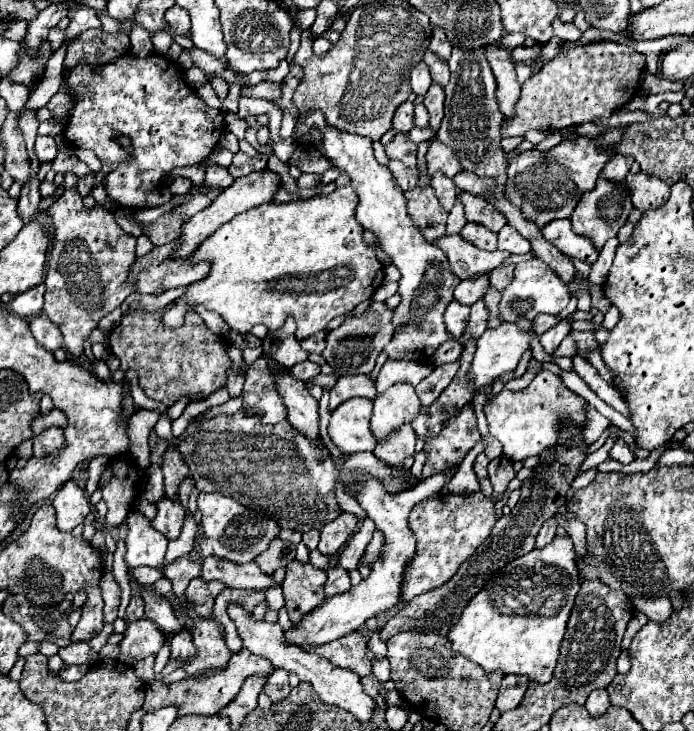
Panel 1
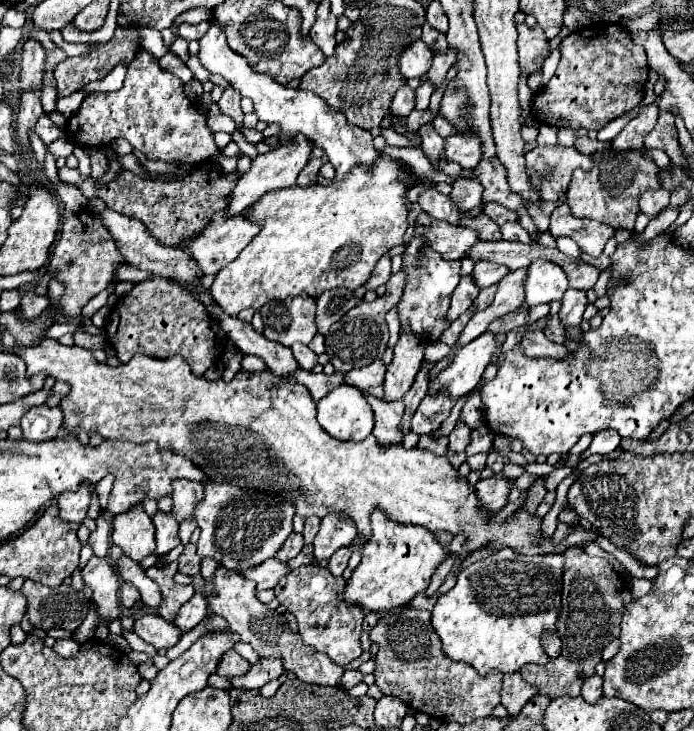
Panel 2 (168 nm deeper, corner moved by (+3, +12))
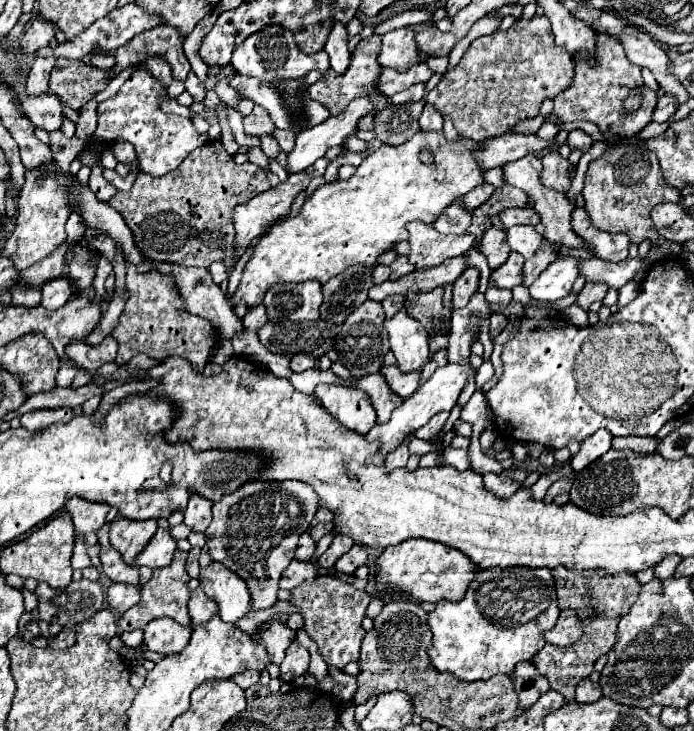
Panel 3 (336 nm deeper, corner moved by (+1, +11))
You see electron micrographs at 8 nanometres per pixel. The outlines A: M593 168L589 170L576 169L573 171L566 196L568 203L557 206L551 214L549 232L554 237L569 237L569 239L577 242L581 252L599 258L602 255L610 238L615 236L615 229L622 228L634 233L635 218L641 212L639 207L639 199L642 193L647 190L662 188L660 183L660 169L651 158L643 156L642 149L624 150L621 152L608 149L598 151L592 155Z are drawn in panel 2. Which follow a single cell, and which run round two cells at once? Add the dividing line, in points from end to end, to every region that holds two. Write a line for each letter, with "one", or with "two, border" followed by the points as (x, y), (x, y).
A: two, border (568, 203), (569, 211), (575, 217), (594, 219), (614, 229)

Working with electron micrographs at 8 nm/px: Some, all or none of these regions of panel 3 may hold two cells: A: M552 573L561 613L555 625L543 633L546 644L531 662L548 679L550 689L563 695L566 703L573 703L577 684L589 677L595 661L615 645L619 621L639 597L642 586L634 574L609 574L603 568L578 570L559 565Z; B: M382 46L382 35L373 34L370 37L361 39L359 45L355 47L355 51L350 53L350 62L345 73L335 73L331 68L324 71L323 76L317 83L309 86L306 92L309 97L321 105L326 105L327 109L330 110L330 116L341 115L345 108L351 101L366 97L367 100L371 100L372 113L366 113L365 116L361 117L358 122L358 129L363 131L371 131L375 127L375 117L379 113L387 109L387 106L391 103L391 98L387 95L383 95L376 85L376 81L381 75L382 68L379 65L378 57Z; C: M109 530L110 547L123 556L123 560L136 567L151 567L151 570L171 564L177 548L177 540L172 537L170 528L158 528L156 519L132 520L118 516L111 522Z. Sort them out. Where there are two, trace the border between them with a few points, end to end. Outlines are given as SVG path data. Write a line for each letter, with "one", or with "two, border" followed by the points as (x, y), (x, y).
A: two, border (561, 610), (569, 607), (576, 612), (582, 632), (566, 648), (546, 644)
B: one
C: two, border (158, 528), (135, 558), (134, 563)

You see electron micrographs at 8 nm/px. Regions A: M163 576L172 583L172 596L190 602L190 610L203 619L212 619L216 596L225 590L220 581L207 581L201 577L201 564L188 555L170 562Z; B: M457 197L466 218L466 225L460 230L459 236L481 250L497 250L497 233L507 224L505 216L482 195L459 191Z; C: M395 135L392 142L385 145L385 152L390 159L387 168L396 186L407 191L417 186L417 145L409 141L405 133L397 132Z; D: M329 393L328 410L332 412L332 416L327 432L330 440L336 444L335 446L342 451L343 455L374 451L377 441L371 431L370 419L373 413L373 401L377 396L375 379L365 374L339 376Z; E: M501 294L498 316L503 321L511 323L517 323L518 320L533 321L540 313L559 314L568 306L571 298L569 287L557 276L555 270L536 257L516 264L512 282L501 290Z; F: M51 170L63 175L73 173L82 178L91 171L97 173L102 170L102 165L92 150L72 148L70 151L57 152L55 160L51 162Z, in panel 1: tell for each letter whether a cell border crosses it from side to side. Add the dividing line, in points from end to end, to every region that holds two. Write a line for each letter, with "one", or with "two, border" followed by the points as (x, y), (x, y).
A: two, border (200, 577), (196, 576), (187, 585), (182, 598)
B: two, border (466, 221), (476, 221), (496, 233)
C: two, border (390, 159), (395, 158), (408, 167), (415, 167)
D: two, border (372, 401), (361, 396), (351, 397), (340, 403), (333, 412)
E: one
F: two, border (73, 148), (72, 151), (87, 165), (90, 171)

